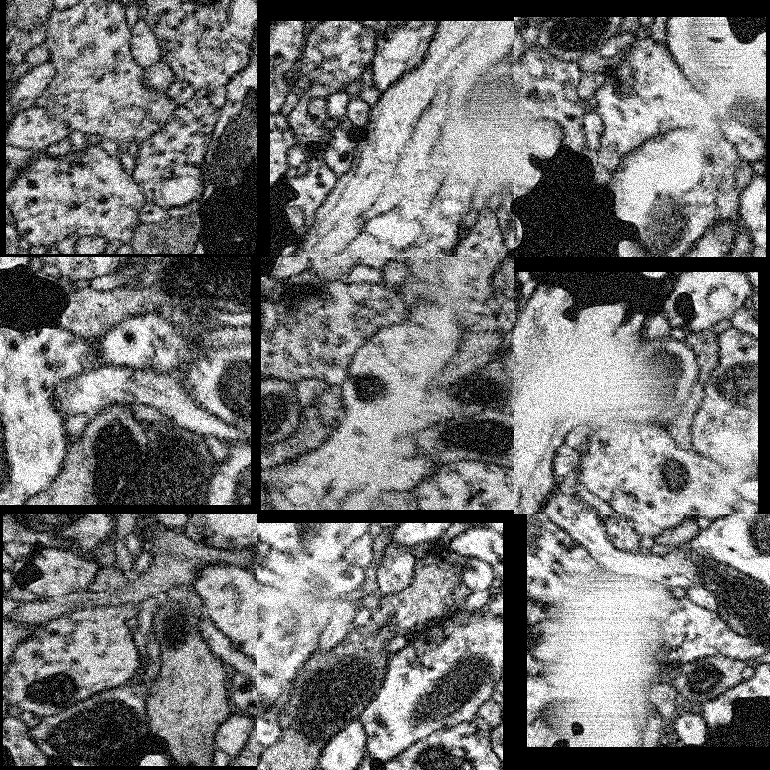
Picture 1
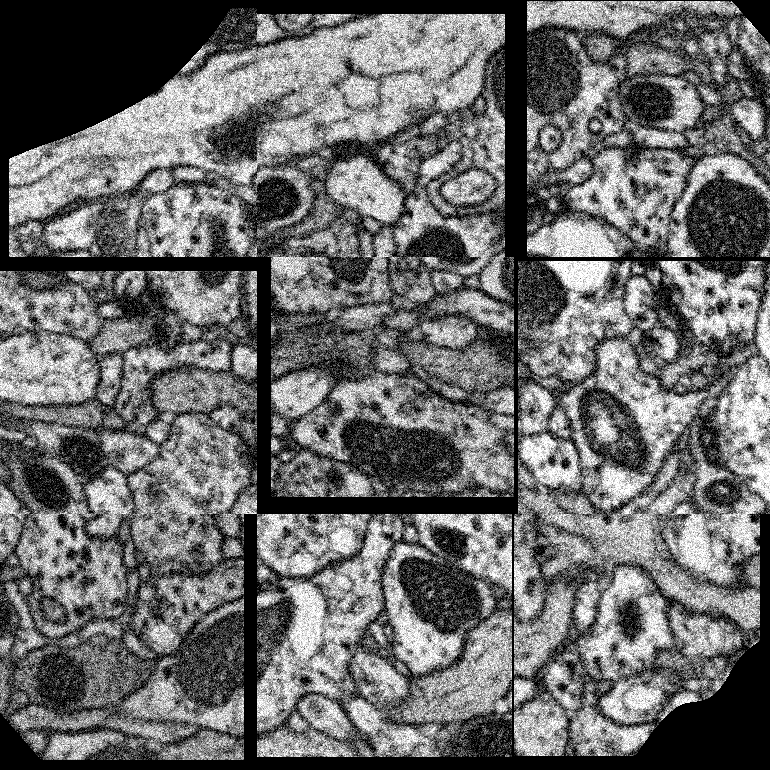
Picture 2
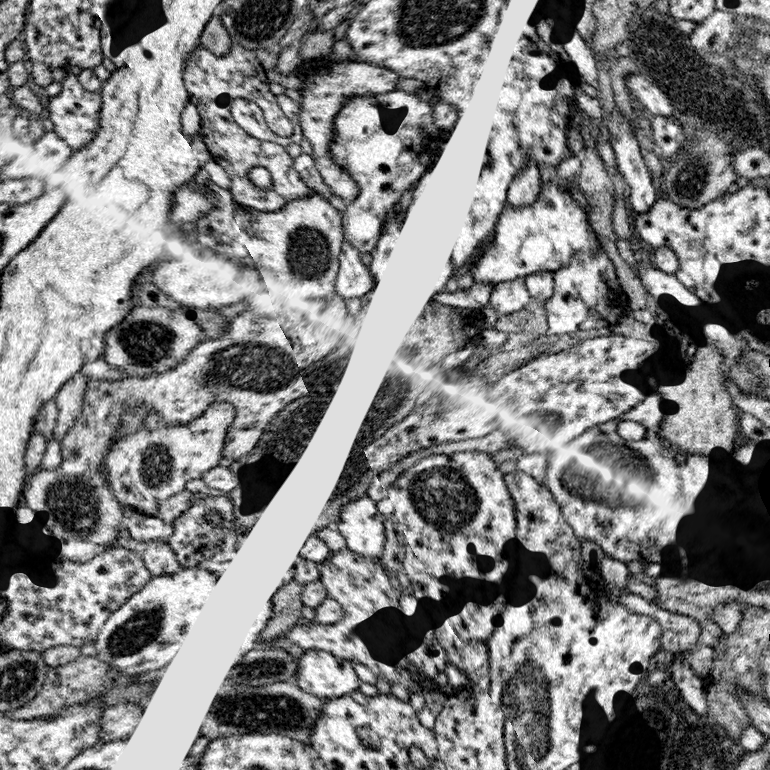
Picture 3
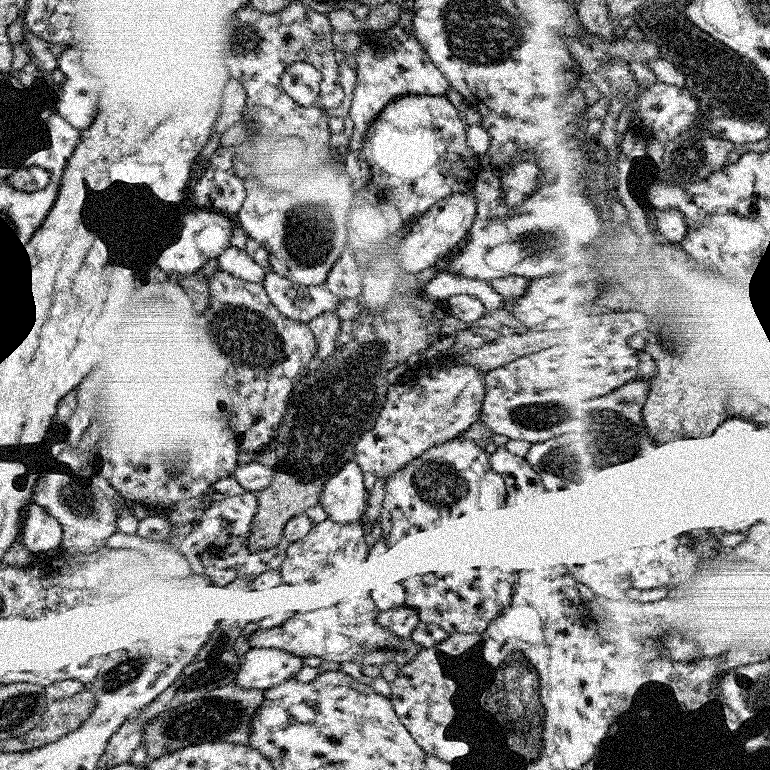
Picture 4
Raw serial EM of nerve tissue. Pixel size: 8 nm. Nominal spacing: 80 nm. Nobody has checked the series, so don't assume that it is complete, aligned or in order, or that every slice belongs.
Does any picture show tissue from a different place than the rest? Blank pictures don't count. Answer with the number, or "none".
none

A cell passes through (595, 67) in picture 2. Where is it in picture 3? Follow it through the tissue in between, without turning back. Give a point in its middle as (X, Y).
(210, 81)

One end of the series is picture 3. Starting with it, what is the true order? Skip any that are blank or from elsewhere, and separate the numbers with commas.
3, 4, 1, 2

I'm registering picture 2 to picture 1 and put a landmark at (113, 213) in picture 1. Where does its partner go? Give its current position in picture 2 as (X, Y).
(91, 602)

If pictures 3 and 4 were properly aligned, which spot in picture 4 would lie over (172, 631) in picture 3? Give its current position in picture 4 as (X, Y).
(169, 660)

